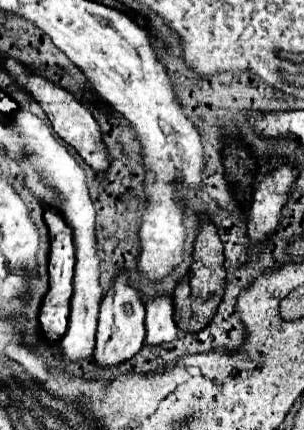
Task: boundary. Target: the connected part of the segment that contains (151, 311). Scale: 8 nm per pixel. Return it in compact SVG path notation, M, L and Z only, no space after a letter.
M167 295L155 297L147 303L145 315L145 345L157 347L177 337L177 325L173 321L173 301Z

